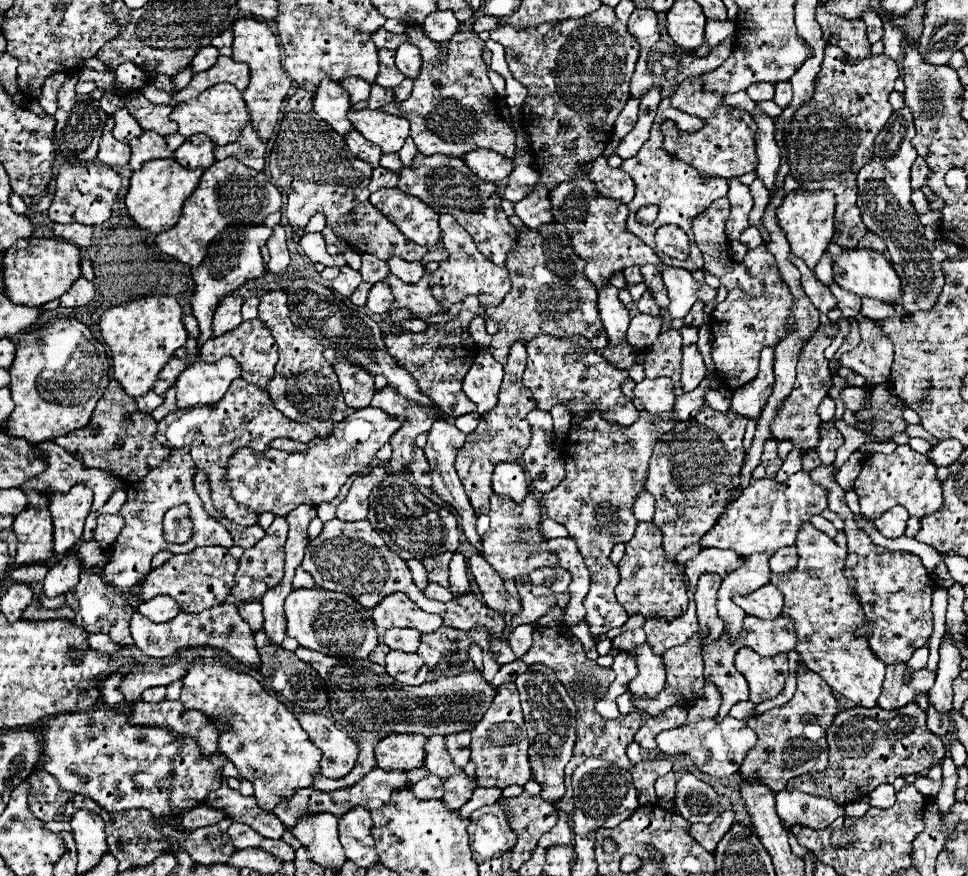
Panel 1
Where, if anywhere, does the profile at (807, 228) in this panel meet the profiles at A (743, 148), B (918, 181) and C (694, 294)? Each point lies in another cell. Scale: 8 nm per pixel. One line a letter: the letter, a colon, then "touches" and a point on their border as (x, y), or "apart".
A: apart
B: apart
C: apart

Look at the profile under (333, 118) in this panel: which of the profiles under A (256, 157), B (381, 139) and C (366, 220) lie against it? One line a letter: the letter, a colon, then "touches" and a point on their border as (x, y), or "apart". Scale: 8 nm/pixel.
A: apart
B: touches (348, 119)
C: touches (324, 119)

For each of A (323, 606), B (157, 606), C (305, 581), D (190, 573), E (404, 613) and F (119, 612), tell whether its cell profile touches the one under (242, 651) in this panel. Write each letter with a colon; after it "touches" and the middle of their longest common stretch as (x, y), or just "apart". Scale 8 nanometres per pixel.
A: apart
B: touches (155, 621)
C: apart
D: touches (203, 609)
E: apart
F: touches (129, 628)

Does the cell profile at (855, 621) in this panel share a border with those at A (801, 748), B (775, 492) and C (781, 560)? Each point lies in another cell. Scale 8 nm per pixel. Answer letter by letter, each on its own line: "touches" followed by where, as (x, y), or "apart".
A: touches (816, 674)
B: touches (798, 531)
C: touches (794, 568)

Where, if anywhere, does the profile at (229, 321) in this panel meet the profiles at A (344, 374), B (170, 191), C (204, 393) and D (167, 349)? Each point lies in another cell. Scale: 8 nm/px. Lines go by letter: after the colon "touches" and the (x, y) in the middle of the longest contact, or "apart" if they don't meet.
A: apart
B: apart
C: apart
D: apart

